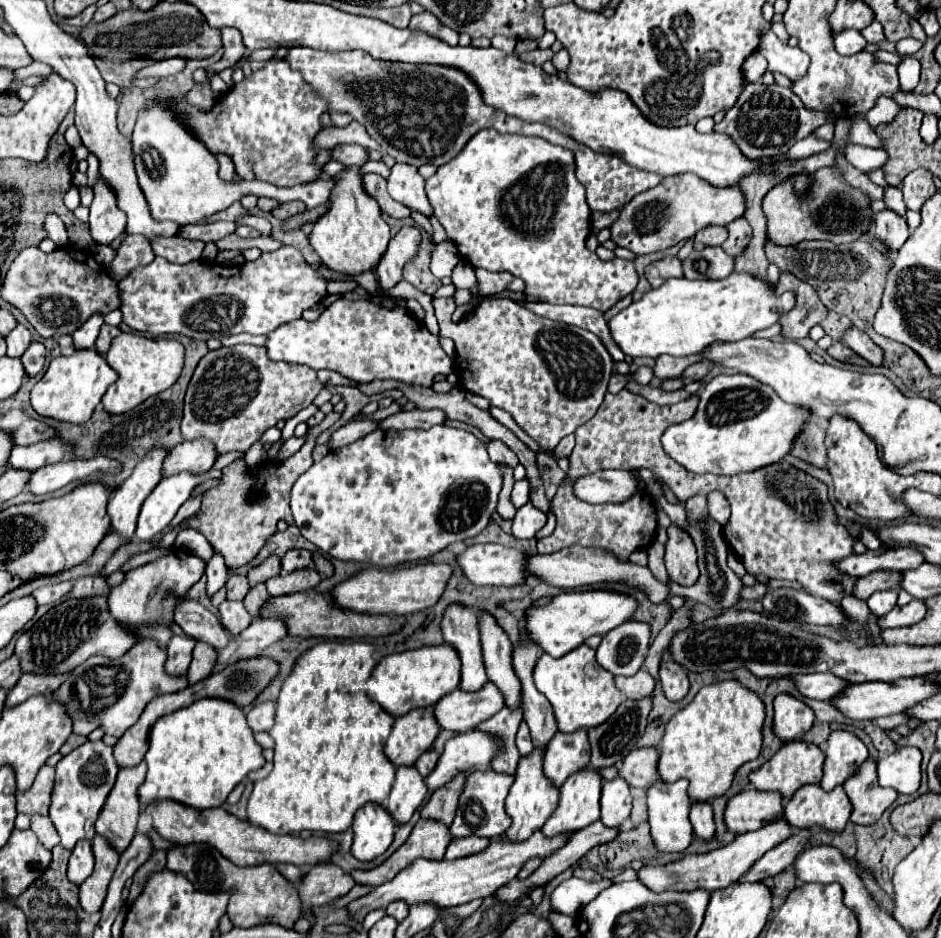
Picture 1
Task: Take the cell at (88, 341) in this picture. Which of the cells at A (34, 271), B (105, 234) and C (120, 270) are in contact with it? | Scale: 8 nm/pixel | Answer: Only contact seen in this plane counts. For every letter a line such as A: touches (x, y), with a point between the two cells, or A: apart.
A: touches (86, 320)
B: apart
C: apart

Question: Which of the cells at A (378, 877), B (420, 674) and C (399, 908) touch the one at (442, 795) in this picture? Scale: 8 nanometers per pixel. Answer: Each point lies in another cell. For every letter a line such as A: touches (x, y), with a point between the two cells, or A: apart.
A: touches (437, 821)
B: apart
C: apart

